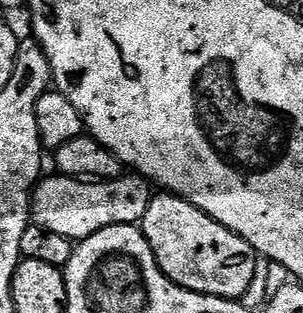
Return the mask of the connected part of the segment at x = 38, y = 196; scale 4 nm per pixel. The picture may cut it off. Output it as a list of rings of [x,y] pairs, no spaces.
[[[57,173],[51,175],[51,179],[43,178],[32,192],[33,222],[52,233],[60,233],[60,237],[68,237],[75,241],[92,237],[92,233],[100,233],[100,229],[117,223],[141,224],[152,198],[151,184],[134,173],[123,174],[122,178],[113,181],[83,181]]]

